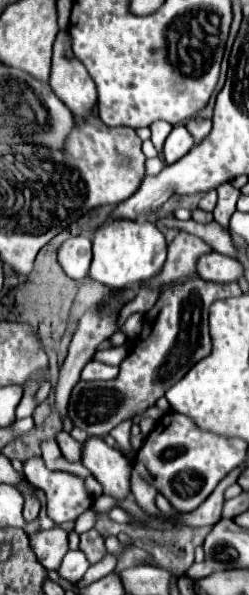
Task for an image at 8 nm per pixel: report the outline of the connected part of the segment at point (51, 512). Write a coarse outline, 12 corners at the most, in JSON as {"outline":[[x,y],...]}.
{"outline":[[25,461],[25,479],[45,491],[47,515],[75,521],[93,503],[83,479]]}

